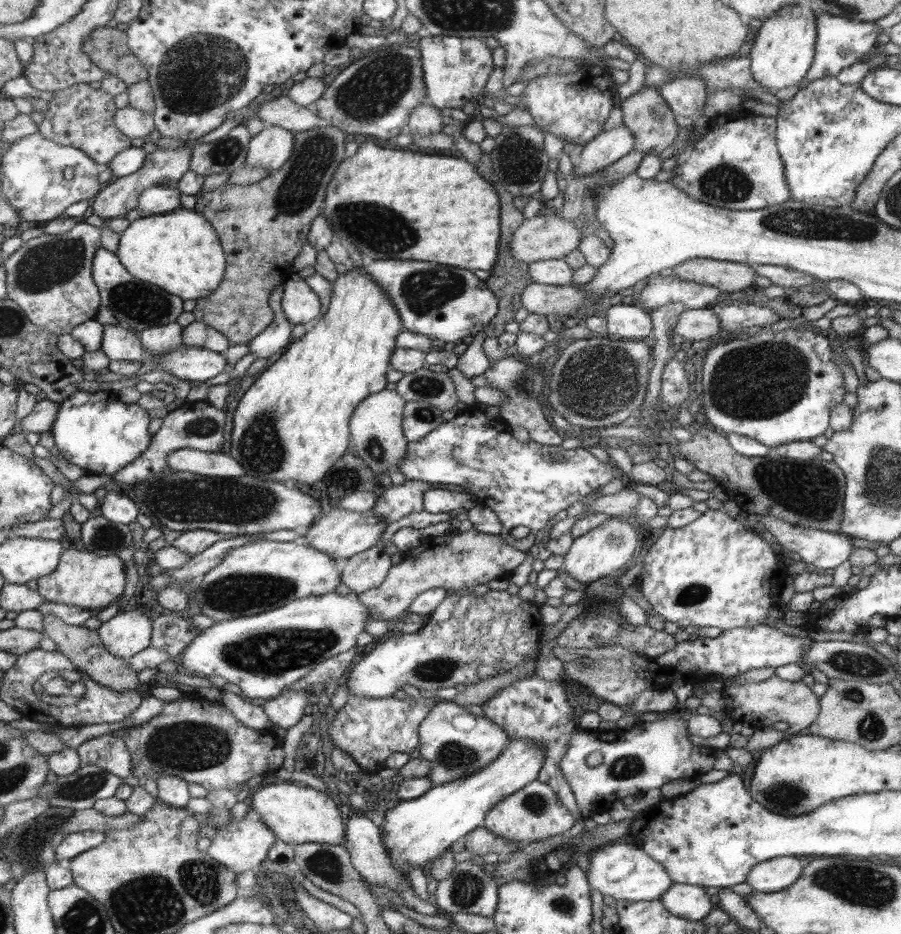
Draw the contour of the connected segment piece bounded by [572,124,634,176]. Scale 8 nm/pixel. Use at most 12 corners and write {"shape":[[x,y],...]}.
{"shape":[[623,124],[583,145],[572,174],[607,168],[632,151]]}

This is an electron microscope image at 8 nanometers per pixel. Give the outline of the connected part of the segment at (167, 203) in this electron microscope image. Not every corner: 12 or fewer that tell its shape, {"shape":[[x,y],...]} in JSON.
{"shape":[[176,185],[141,192],[138,207],[146,214],[182,208]]}

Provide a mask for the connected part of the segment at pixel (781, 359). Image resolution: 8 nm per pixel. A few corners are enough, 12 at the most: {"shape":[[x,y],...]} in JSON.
{"shape":[[811,327],[703,352],[702,419],[771,450],[848,392]]}

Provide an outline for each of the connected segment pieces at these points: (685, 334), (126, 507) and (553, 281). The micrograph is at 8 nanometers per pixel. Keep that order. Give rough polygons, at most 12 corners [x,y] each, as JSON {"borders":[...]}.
{"borders":[[[710,308],[684,310],[678,340],[714,338],[720,319]],[[110,488],[97,513],[116,524],[140,514],[130,497]],[[564,259],[531,262],[534,282],[572,285],[574,271]]]}

